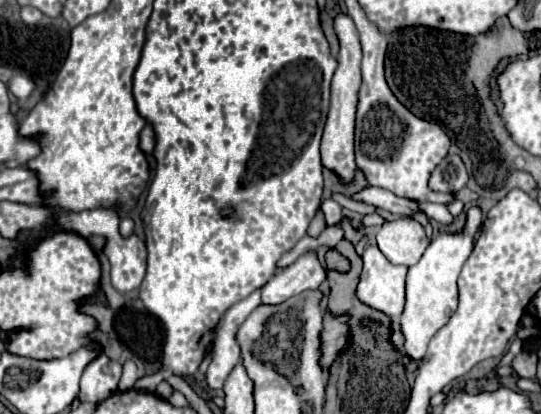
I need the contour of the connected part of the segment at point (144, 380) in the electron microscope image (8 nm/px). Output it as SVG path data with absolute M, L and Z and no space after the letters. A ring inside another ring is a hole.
M153 373L153 375L143 375L143 377L139 377L139 379L135 381L135 385L133 385L133 387L135 387L137 391L147 391L147 393L153 393L161 381L163 381L163 379L161 379L161 375L159 375L159 373Z

